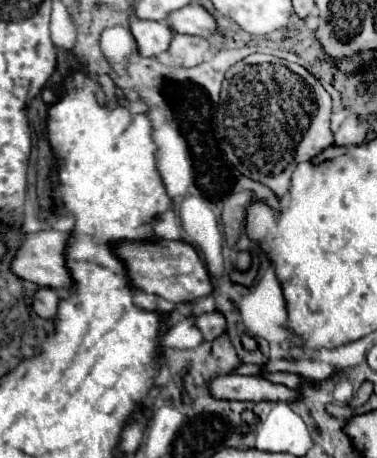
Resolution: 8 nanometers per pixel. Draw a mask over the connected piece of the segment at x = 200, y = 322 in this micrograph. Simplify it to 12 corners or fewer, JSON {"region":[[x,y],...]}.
{"region":[[218,311],[198,315],[194,325],[204,341],[220,337],[226,319]]}

